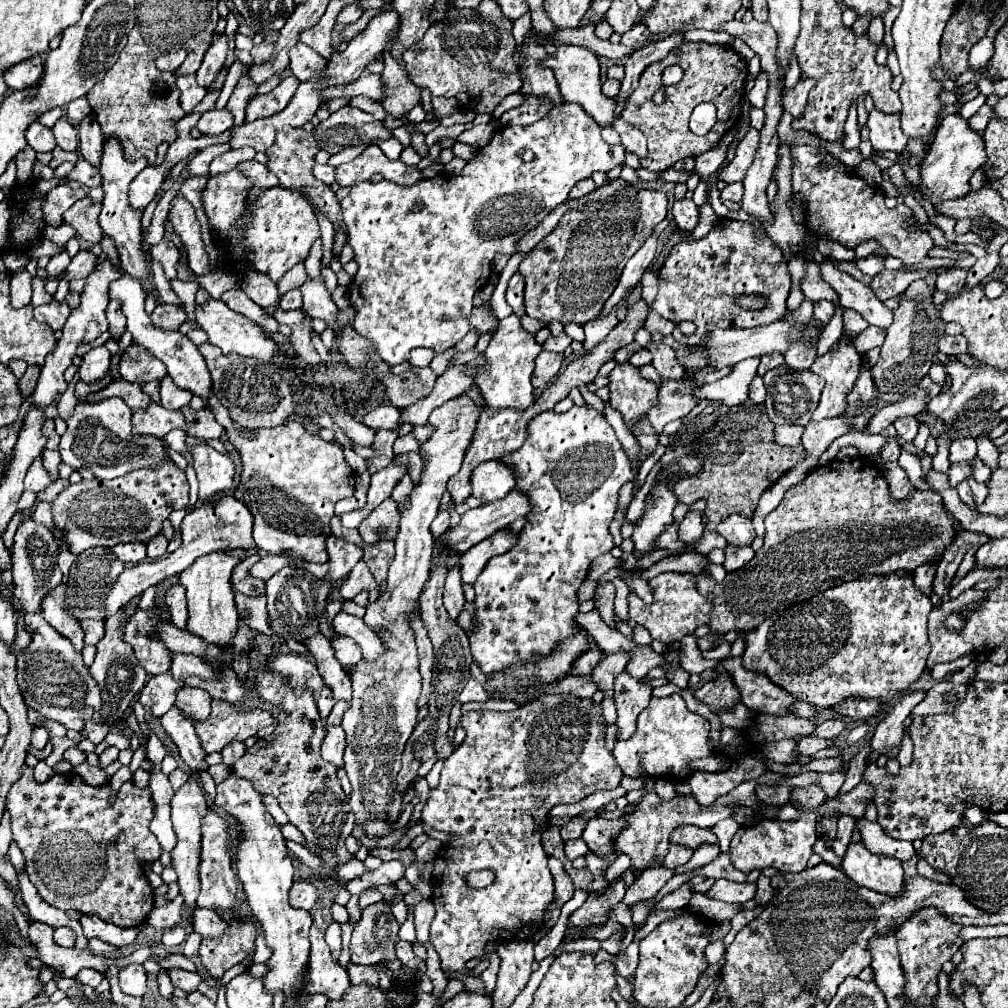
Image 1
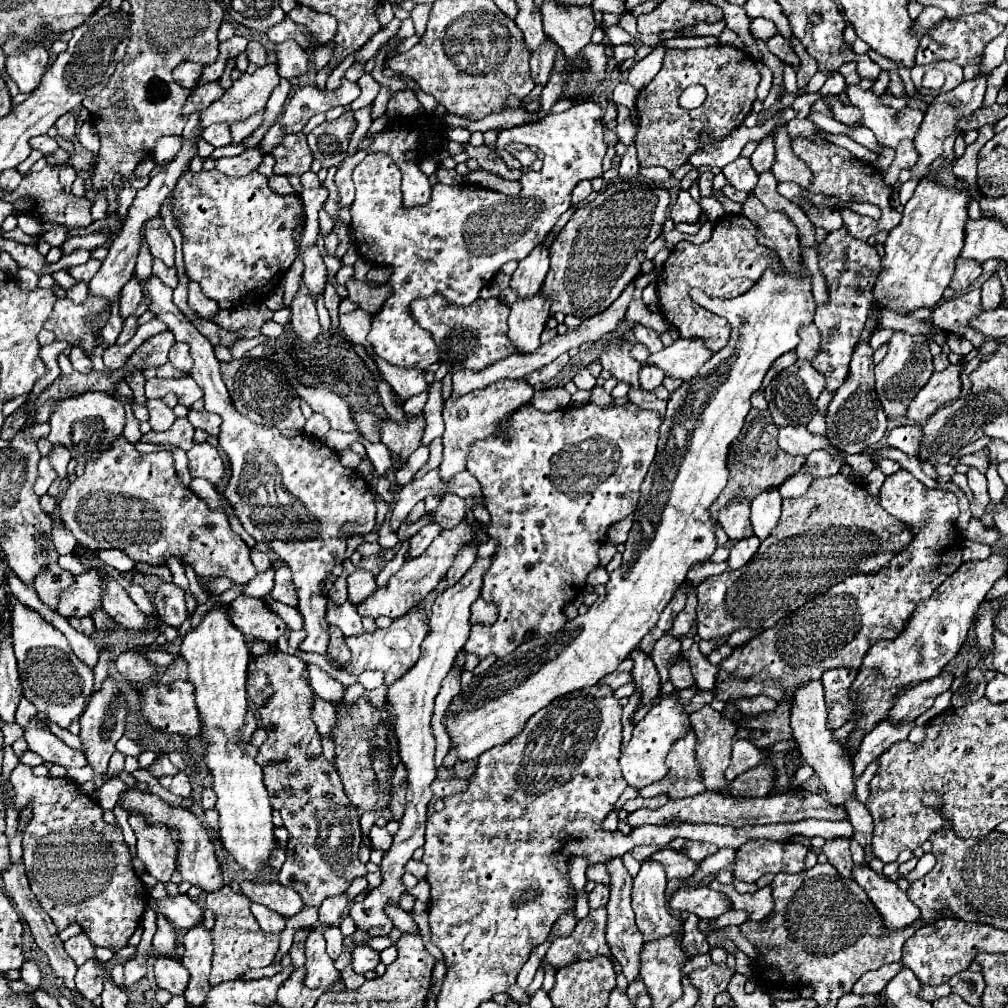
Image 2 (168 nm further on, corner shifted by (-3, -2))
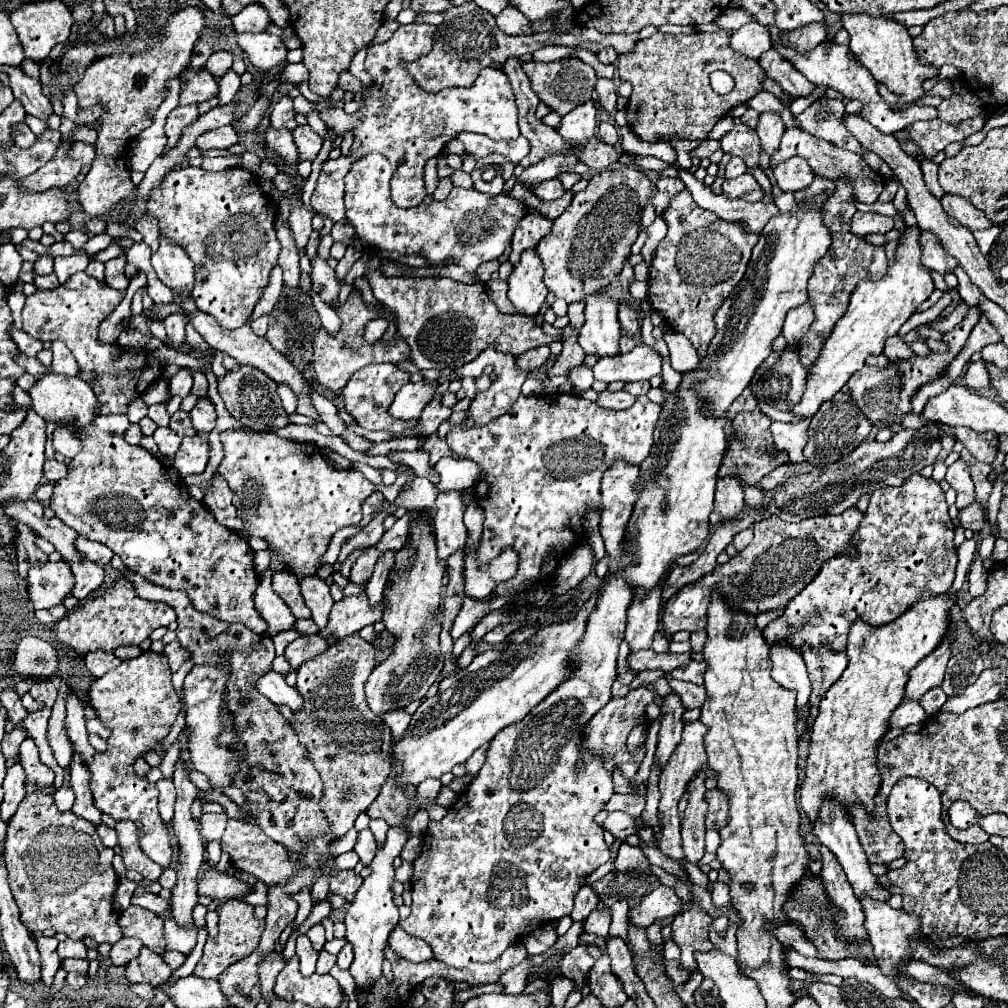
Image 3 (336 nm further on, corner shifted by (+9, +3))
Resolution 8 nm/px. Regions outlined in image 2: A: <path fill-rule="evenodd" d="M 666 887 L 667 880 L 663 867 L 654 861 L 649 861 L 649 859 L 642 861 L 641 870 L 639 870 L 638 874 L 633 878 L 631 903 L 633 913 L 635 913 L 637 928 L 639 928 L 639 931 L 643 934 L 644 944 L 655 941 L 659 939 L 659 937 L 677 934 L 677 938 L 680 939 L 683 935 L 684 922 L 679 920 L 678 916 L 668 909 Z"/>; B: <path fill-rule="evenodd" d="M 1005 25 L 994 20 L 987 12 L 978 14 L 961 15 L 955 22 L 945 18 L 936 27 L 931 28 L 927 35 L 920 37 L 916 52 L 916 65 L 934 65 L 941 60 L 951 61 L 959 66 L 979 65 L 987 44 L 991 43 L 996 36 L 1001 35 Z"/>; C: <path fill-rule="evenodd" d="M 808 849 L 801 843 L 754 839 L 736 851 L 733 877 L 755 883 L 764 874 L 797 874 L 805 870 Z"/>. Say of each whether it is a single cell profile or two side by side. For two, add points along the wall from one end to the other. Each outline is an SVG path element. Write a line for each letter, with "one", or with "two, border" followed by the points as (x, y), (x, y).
A: one
B: one
C: one

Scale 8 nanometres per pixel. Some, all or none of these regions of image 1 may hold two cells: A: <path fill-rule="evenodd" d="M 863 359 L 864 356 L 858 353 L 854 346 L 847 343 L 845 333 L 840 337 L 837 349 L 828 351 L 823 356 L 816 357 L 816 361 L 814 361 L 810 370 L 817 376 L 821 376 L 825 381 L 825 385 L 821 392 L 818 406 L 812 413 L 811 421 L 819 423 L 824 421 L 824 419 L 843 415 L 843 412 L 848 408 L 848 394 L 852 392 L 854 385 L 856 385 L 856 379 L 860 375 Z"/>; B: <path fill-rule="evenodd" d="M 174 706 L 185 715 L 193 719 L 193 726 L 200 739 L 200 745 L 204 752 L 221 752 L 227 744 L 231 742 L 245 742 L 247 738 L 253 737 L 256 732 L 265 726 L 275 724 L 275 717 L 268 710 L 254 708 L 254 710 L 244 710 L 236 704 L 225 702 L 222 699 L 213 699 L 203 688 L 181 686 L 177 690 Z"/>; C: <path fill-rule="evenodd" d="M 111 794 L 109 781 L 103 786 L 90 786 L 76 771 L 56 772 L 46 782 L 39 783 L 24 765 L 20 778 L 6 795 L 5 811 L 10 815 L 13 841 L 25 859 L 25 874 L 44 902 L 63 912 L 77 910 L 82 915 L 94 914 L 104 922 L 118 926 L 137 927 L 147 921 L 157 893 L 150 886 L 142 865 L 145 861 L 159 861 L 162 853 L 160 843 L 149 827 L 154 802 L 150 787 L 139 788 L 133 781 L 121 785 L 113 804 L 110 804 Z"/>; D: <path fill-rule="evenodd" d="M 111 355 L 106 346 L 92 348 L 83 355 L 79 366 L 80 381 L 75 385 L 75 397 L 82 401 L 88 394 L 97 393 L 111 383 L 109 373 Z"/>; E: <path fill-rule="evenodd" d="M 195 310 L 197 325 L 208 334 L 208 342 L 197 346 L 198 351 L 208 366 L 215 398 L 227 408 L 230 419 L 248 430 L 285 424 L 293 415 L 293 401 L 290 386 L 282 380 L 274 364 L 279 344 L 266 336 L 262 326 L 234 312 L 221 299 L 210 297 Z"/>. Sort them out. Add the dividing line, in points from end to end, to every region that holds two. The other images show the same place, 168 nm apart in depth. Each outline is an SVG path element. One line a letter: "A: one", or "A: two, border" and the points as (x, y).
A: one
B: two, border (213, 699), (210, 702), (209, 714), (203, 720), (194, 720)
C: one
D: two, border (108, 373), (94, 382), (80, 381)
E: two, border (208, 343), (216, 345), (225, 353), (234, 352), (254, 360), (270, 361), (274, 354)

